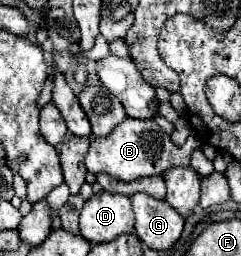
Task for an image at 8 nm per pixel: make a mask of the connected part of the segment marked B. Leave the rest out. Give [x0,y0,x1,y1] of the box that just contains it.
[85,118,201,182]

